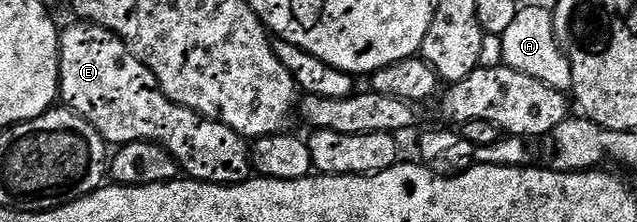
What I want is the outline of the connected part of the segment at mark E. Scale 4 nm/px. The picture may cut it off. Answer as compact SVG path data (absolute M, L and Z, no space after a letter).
M80 19L74 20L74 22L74 25L69 25L66 29L64 26L59 33L61 46L59 47L59 81L57 88L64 108L73 110L74 113L78 113L87 123L91 123L91 127L95 127L98 135L110 146L120 147L127 143L135 143L136 141L154 141L157 145L163 146L164 149L176 159L180 172L184 174L186 178L195 181L205 181L208 185L241 185L244 181L250 180L250 178L254 176L255 170L251 160L251 145L246 138L241 137L234 129L227 127L223 123L206 121L204 117L199 116L195 111L191 111L187 107L183 107L179 103L167 99L167 95L159 87L155 75L151 75L149 68L143 63L139 63L139 59L132 57L132 55L129 54L128 47L111 31L107 31L102 25L90 25L88 21L82 21Z

